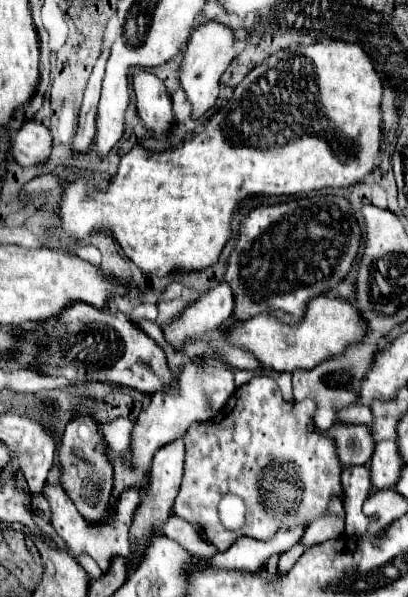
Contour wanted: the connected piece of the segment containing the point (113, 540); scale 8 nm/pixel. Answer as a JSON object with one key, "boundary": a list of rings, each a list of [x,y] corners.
{"boundary":[[[47,483],[43,487],[43,495],[45,499],[49,501],[51,505],[51,525],[55,527],[55,531],[63,537],[63,541],[69,545],[71,553],[73,555],[79,555],[79,553],[87,553],[89,557],[93,557],[97,561],[97,565],[103,569],[103,573],[109,569],[109,563],[113,557],[129,557],[131,553],[131,539],[129,539],[129,529],[131,529],[131,523],[133,523],[133,515],[141,503],[141,495],[135,491],[135,489],[129,489],[125,491],[121,497],[119,497],[119,503],[117,503],[117,511],[115,511],[115,517],[107,523],[89,523],[79,511],[77,507],[73,505],[73,501],[67,497],[67,493],[61,489],[59,483],[51,485]]]}

